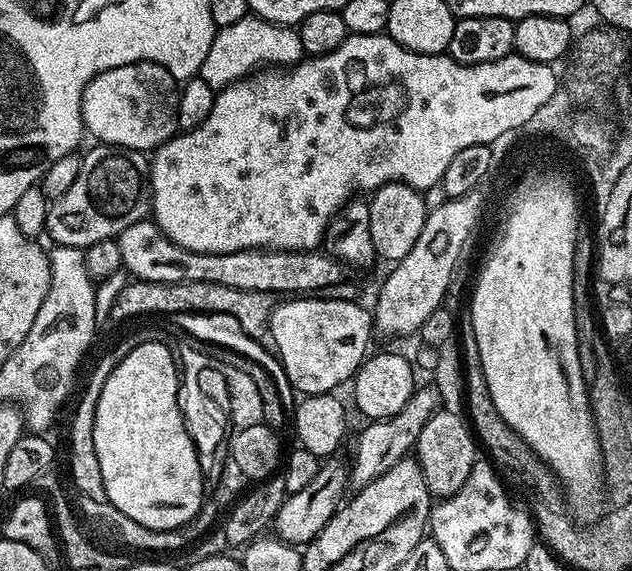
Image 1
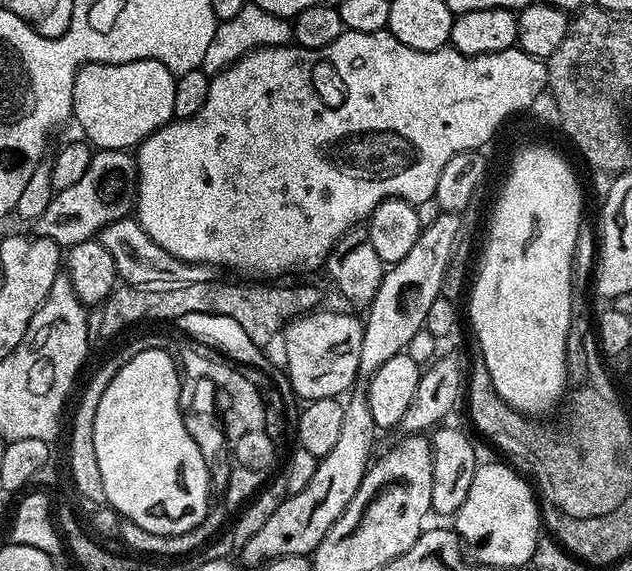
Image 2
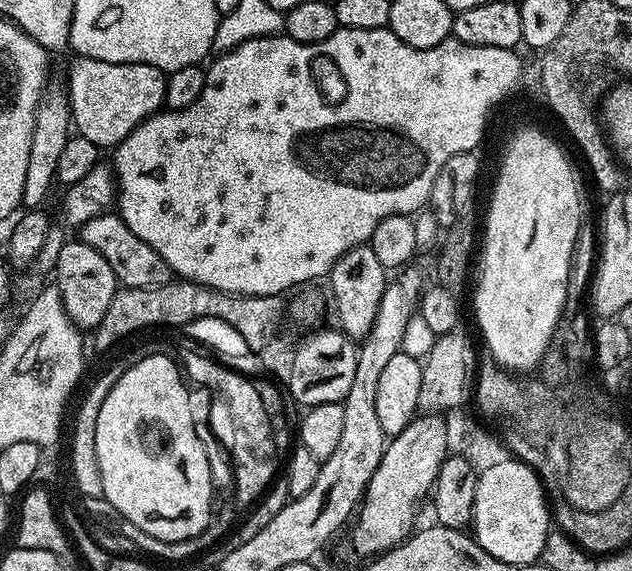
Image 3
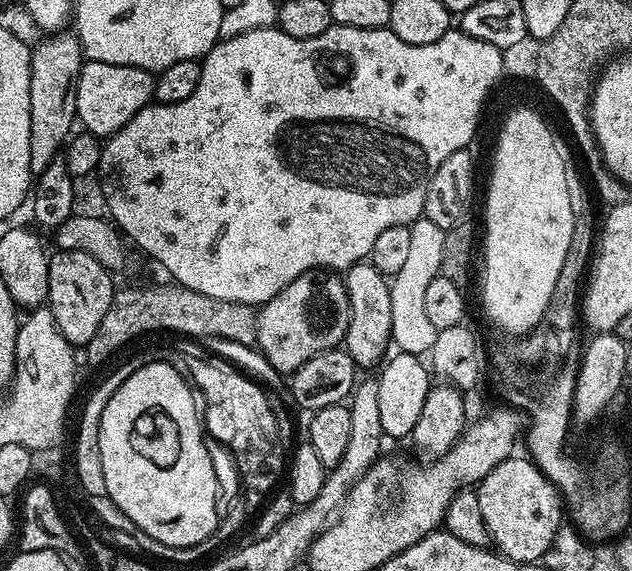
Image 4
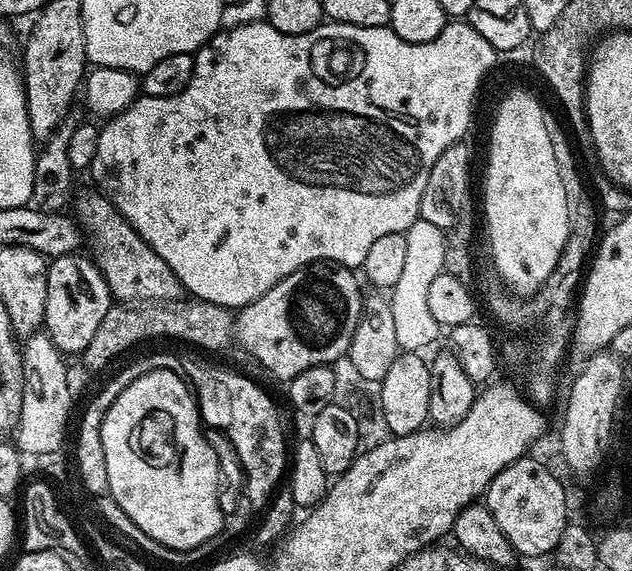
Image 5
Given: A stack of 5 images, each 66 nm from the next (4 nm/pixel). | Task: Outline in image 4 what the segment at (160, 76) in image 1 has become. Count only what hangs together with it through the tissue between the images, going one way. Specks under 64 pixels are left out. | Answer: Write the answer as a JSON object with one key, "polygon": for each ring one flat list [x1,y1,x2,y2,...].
{"polygon":[[88,60,81,65,76,83,76,116,93,136,107,138,116,133,155,95,155,75,141,67]]}

